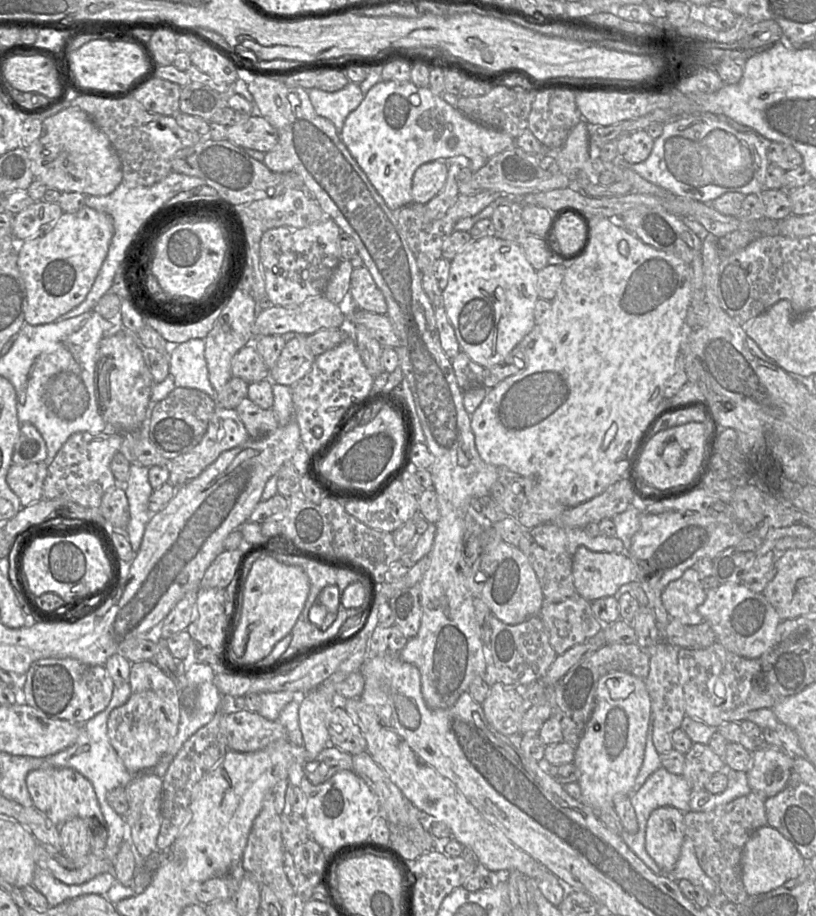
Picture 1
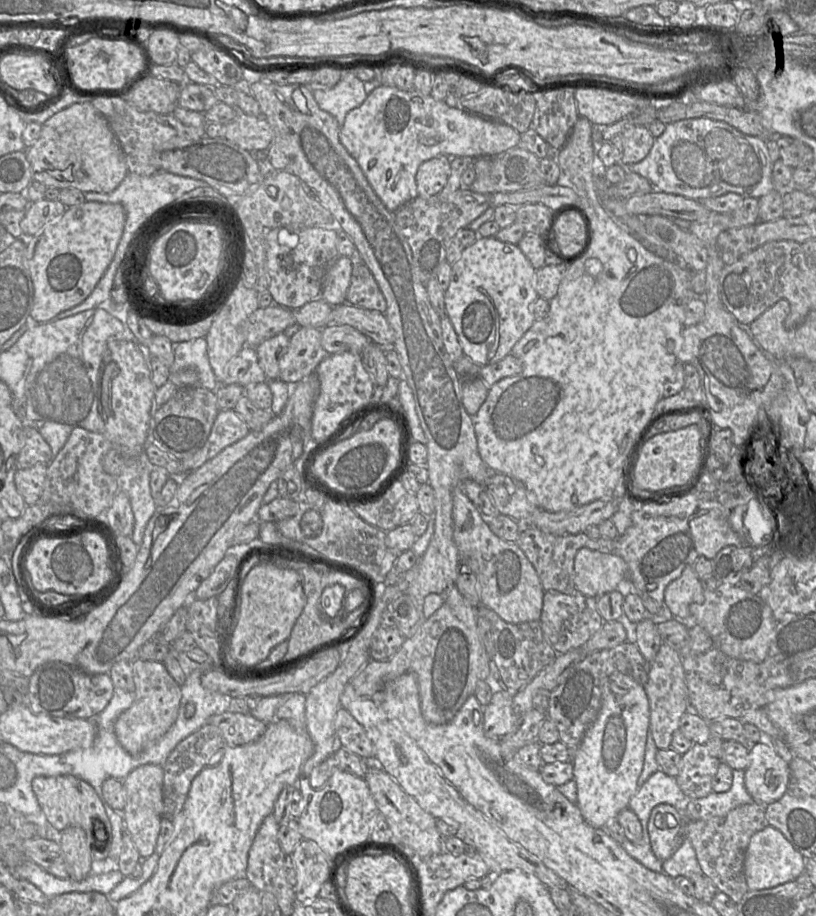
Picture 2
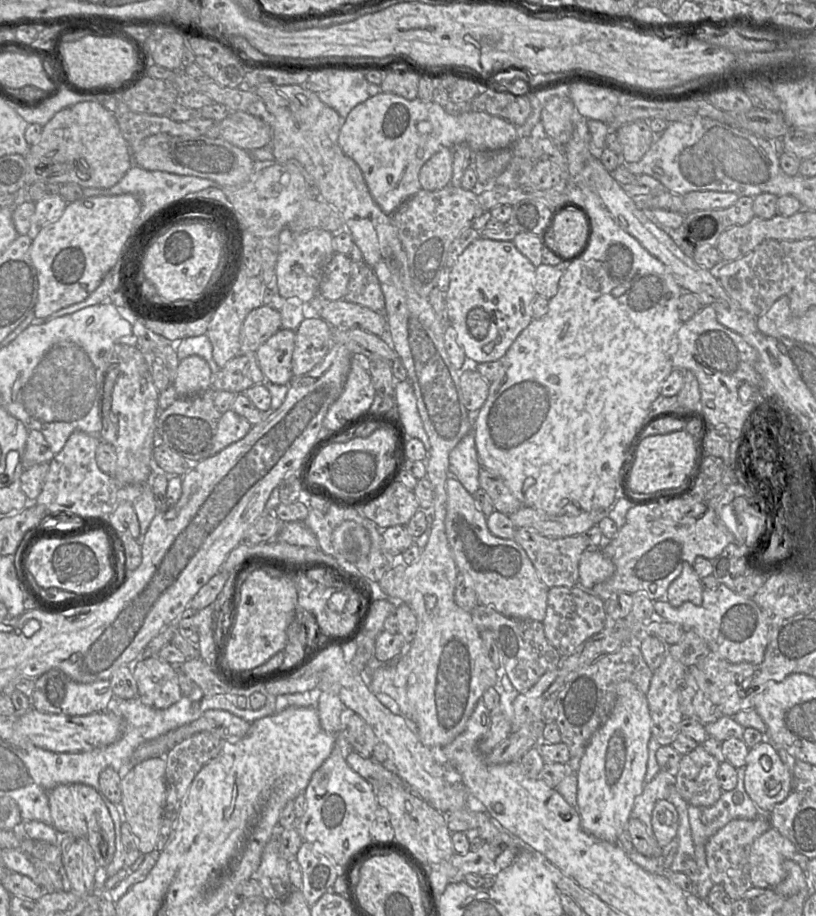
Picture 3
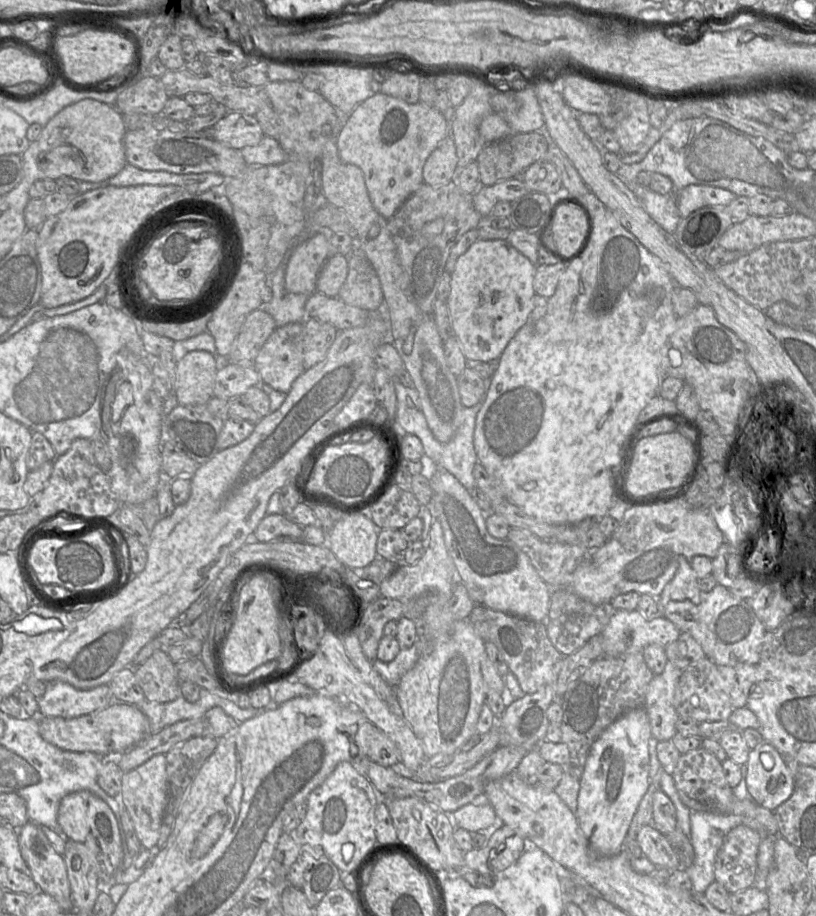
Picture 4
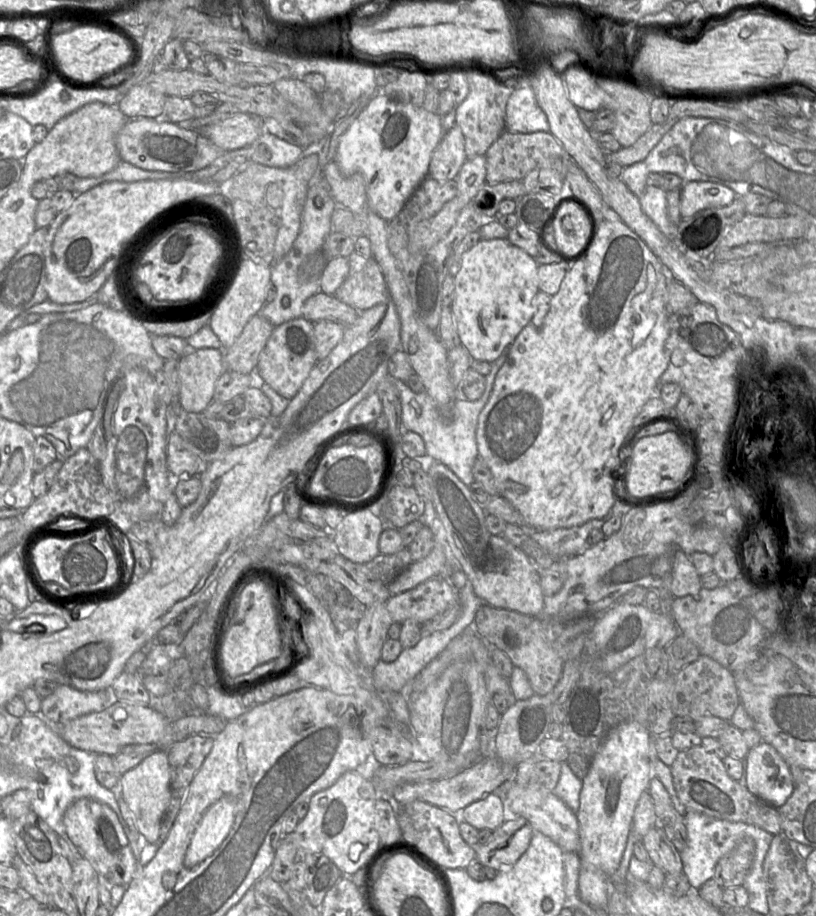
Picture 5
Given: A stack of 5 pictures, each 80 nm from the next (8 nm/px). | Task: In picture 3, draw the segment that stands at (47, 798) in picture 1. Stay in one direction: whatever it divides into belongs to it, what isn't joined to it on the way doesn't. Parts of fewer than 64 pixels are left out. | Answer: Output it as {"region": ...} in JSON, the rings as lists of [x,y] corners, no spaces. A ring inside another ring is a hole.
{"region":[[[80,783],[61,784],[48,792],[52,827],[60,835],[73,835],[87,840],[99,868],[110,864],[115,852],[115,828],[108,808],[99,793]]]}

